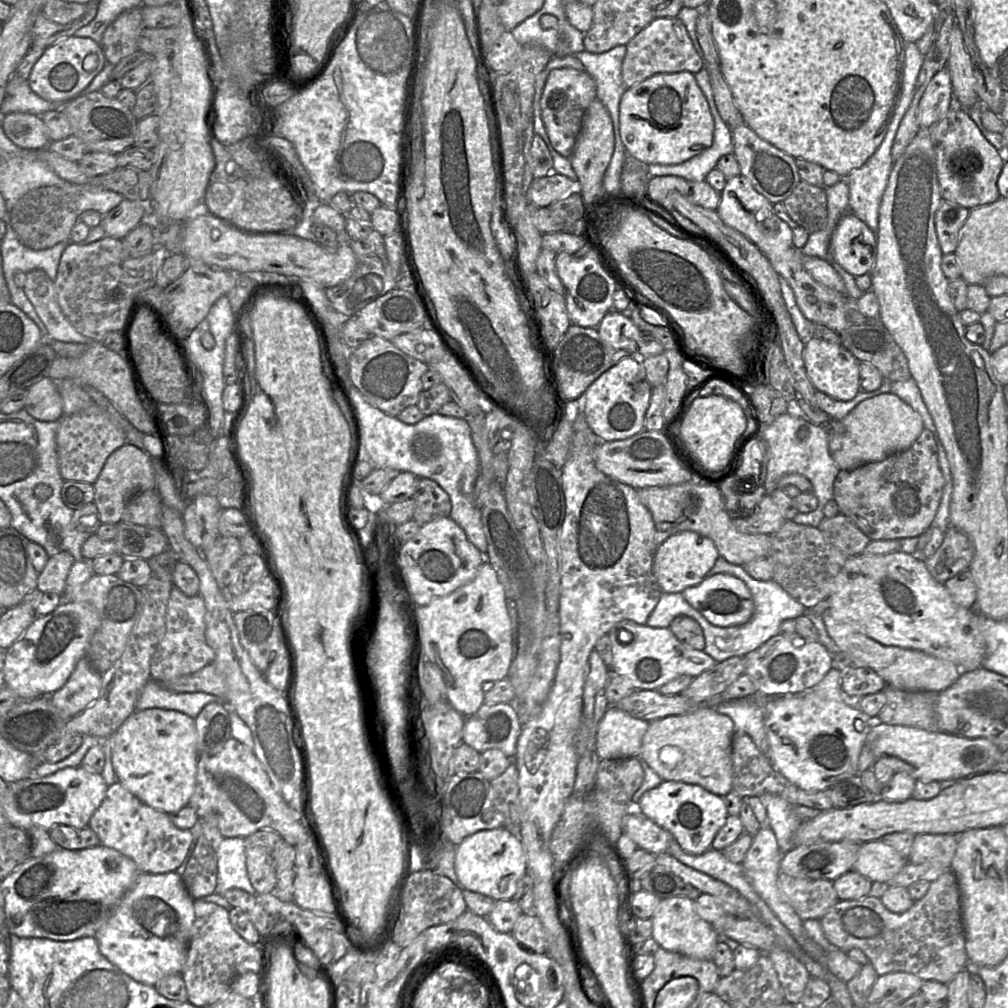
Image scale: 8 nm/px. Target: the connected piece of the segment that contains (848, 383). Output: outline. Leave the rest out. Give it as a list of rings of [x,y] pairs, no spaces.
[[[812,337],[804,346],[807,375],[817,391],[839,401],[850,401],[860,392],[859,361],[842,345]]]

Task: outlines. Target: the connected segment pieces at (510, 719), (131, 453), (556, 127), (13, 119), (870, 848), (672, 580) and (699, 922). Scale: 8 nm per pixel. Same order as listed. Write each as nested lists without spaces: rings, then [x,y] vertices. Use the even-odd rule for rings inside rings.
[[[483,703],[471,716],[466,717],[462,742],[479,753],[497,748],[514,759],[522,723],[516,708],[510,703]]]
[[[127,442],[108,457],[93,486],[93,503],[97,507],[100,522],[117,525],[122,521],[125,507],[133,496],[147,490],[156,489],[152,457],[144,449],[139,449]]]
[[[565,67],[548,74],[540,99],[541,117],[552,147],[563,157],[572,155],[584,115],[596,97],[596,83],[586,71]]]
[[[12,112],[1,116],[1,123],[6,136],[20,148],[38,150],[51,142],[41,116]]]
[[[882,839],[860,845],[853,870],[872,882],[890,881],[908,863],[892,846]]]
[[[686,530],[669,536],[660,544],[653,558],[653,573],[665,593],[678,593],[699,584],[715,564],[719,552],[714,542],[697,532]]]
[[[687,897],[662,899],[651,917],[651,921],[651,937],[658,943],[659,947],[698,960],[713,960],[718,933],[711,924],[697,914],[694,908],[694,900]]]

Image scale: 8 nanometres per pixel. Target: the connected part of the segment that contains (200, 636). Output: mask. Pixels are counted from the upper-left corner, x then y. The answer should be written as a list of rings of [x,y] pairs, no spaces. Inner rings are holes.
[[[176,587],[171,589],[167,604],[166,632],[151,659],[151,680],[162,684],[194,673],[214,661],[215,652],[205,639],[205,613],[205,603],[199,594],[189,597]]]

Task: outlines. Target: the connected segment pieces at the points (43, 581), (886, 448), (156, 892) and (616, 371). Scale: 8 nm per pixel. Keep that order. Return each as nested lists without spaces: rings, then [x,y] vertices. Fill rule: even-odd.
[[[67,551],[49,557],[45,568],[38,576],[37,589],[42,593],[53,592],[63,596],[66,580],[74,563],[74,558]]]
[[[889,392],[860,402],[845,418],[829,421],[824,425],[828,431],[829,452],[840,470],[852,470],[867,463],[879,462],[905,451],[917,440],[924,429],[921,415],[897,395]]]
[[[140,872],[136,877],[131,888],[125,893],[120,903],[116,907],[110,919],[96,932],[95,938],[97,940],[100,953],[107,958],[113,965],[117,966],[122,972],[131,977],[133,980],[148,985],[154,986],[157,982],[169,975],[181,975],[189,948],[189,931],[195,920],[195,911],[193,907],[194,899],[187,892],[182,878],[175,872],[168,872],[164,874],[148,874]]]
[[[641,354],[623,358],[586,389],[584,416],[600,441],[625,440],[645,430],[645,415],[652,387],[646,380],[644,358]]]

